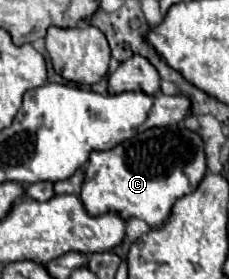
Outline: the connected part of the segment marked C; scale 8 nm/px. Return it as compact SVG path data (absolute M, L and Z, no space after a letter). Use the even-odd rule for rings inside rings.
M183 126L151 128L123 144L117 144L111 150L91 152L89 166L85 170L85 182L83 182L79 198L91 216L107 214L113 210L121 218L139 218L139 220L145 220L153 228L153 226L161 226L171 216L171 208L173 208L175 200L185 194L191 194L199 186L199 182L203 180L205 174L207 174L205 144L197 132L191 132Z

